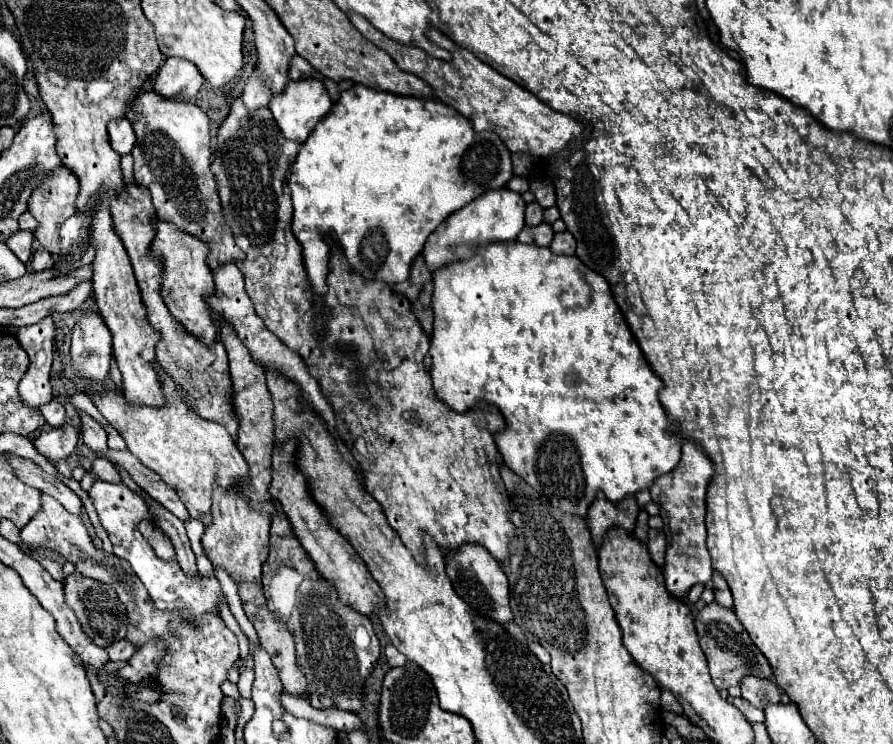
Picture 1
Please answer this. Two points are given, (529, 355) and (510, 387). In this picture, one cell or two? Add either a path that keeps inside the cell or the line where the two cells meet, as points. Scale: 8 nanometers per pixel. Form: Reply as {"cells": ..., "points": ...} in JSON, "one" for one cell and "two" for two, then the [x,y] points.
{"cells":"one","points":[[519,372]]}

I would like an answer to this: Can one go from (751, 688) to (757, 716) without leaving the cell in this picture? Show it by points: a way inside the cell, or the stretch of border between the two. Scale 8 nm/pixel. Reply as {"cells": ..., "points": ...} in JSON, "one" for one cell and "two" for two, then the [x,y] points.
{"cells":"two","points":[[742,697],[744,697],[744,700],[750,702],[750,704],[753,704],[754,706],[757,706],[758,708],[764,710]]}

